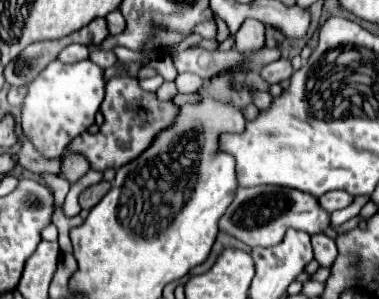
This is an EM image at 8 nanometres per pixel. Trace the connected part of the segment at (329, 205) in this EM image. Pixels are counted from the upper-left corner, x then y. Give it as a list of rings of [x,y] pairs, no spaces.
[[[332,191],[332,193],[324,193],[324,195],[318,199],[318,203],[320,203],[320,207],[322,207],[324,211],[332,213],[332,211],[338,211],[338,209],[348,207],[348,205],[352,203],[352,199],[354,199],[354,197],[352,197],[350,193]]]

